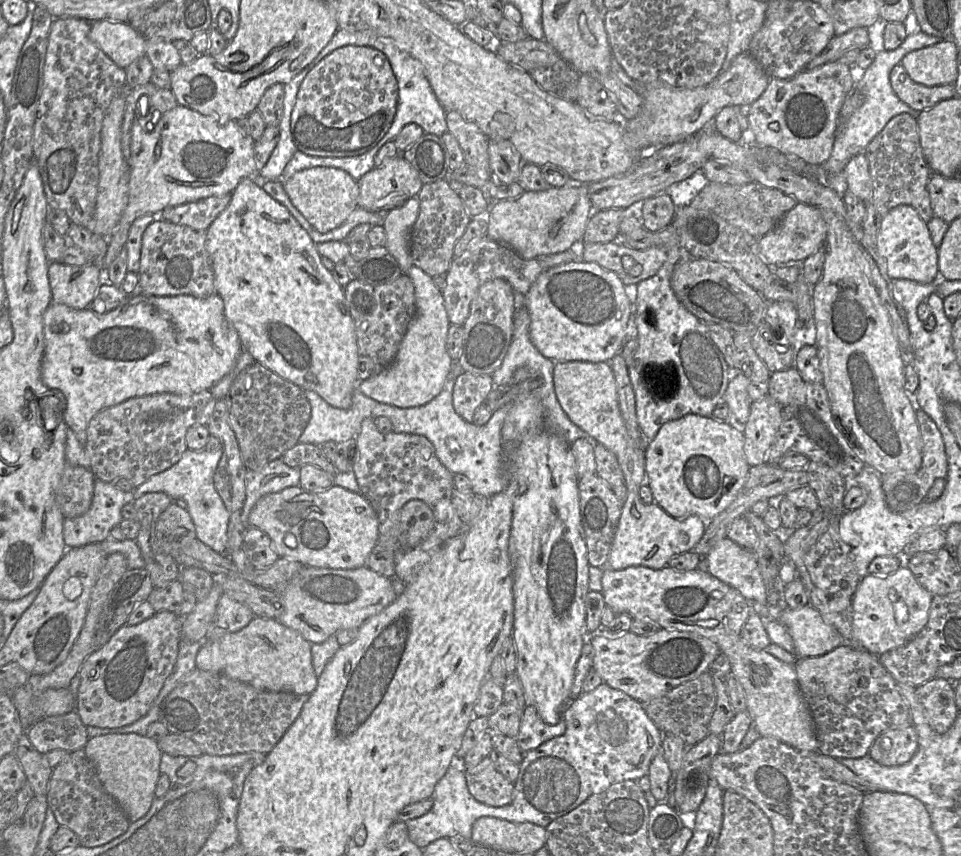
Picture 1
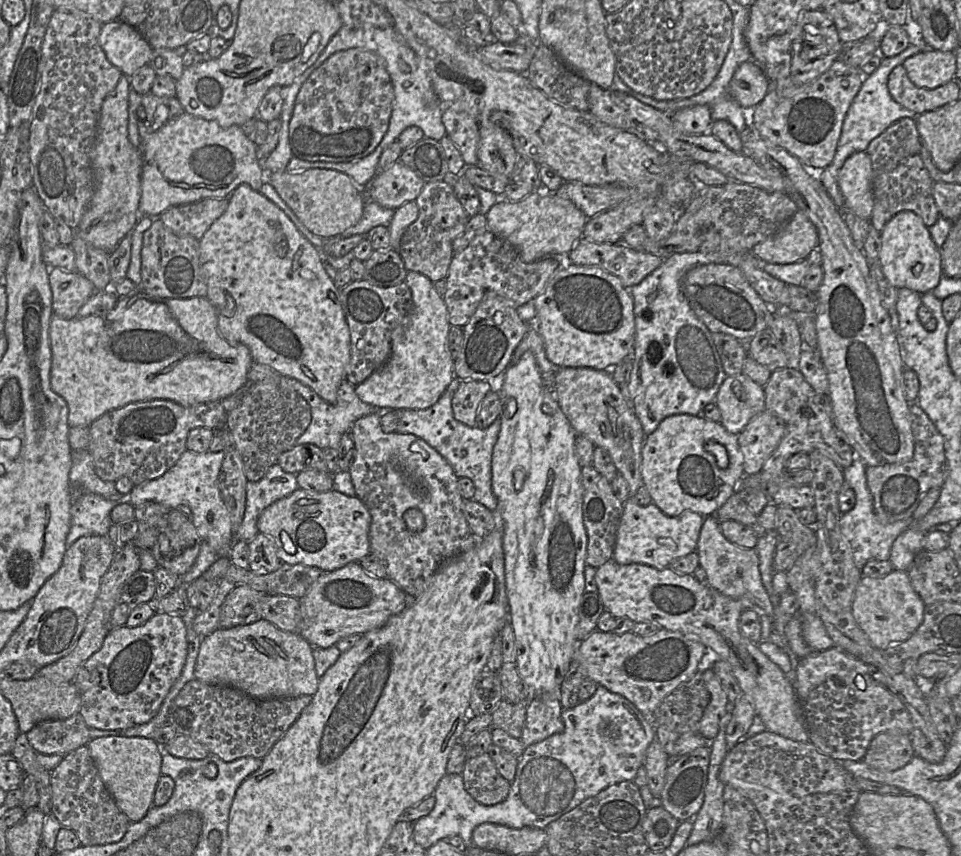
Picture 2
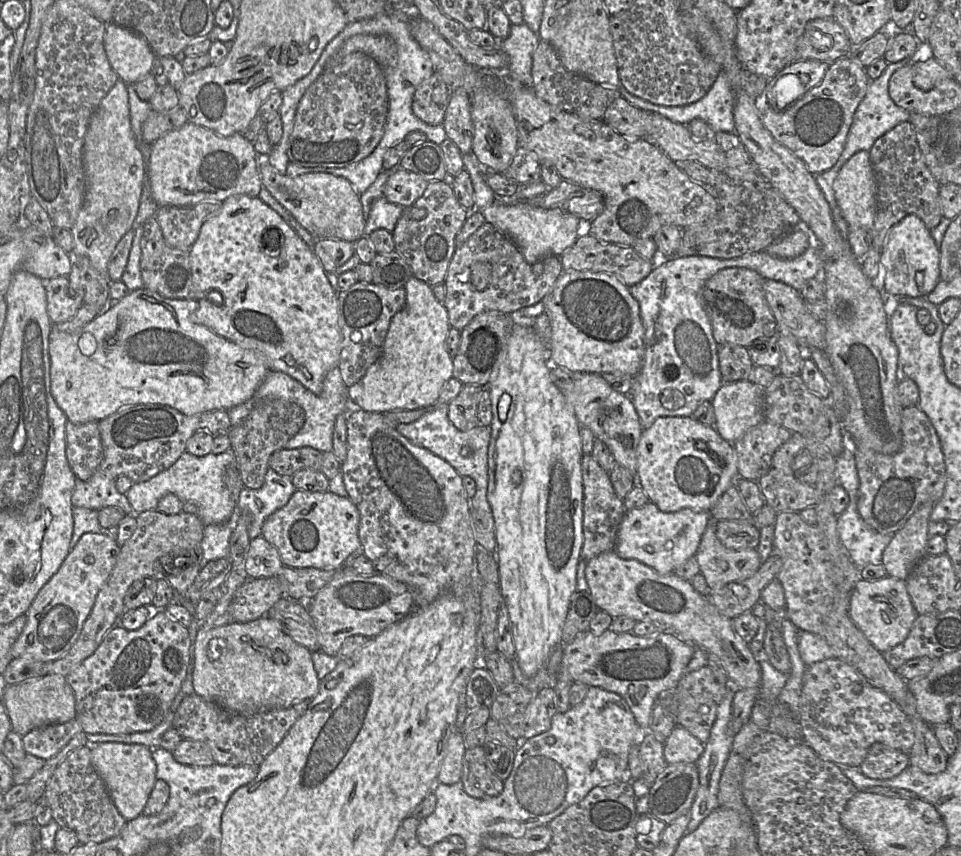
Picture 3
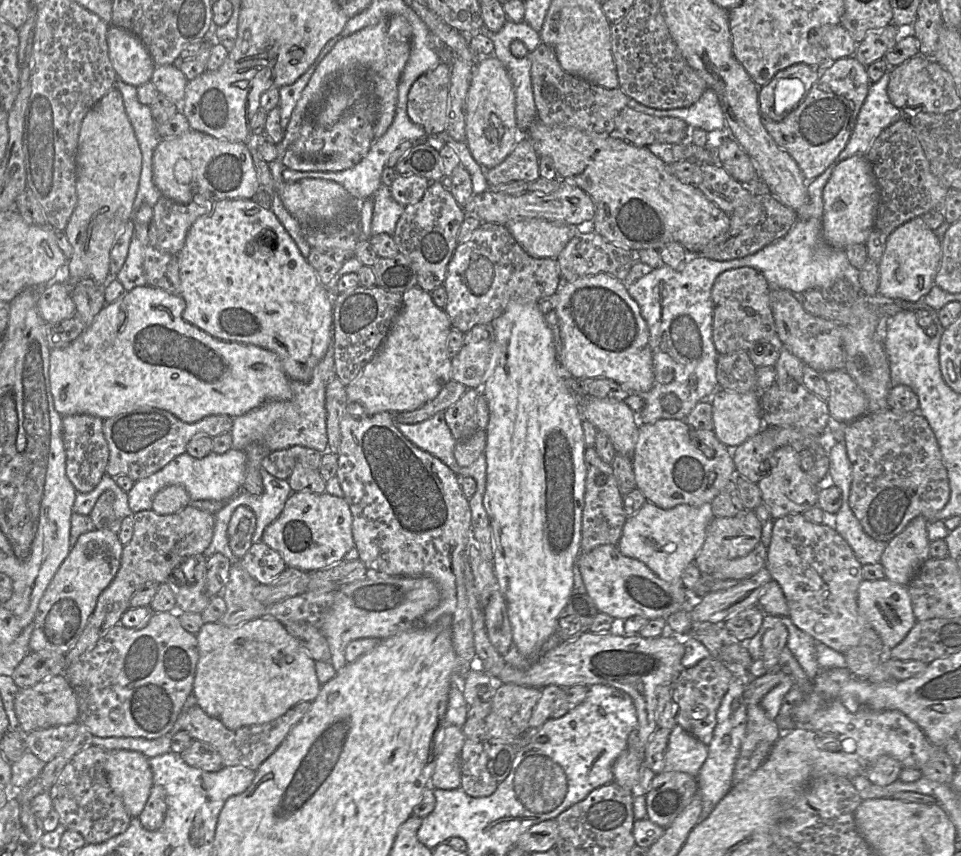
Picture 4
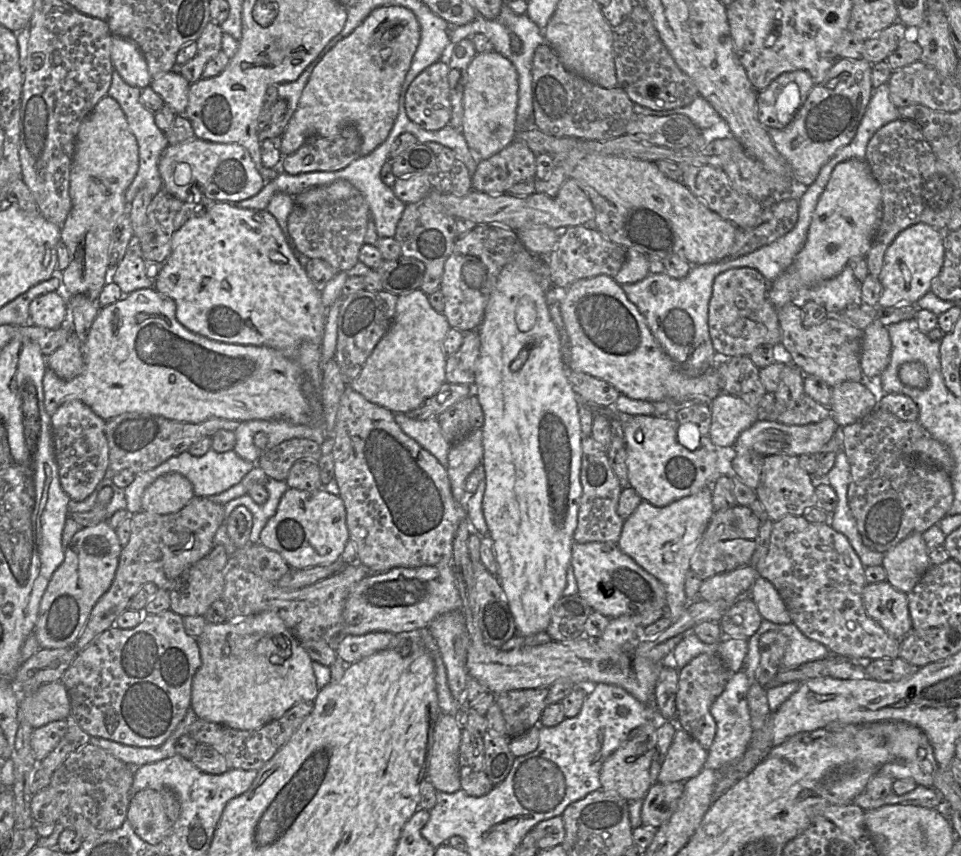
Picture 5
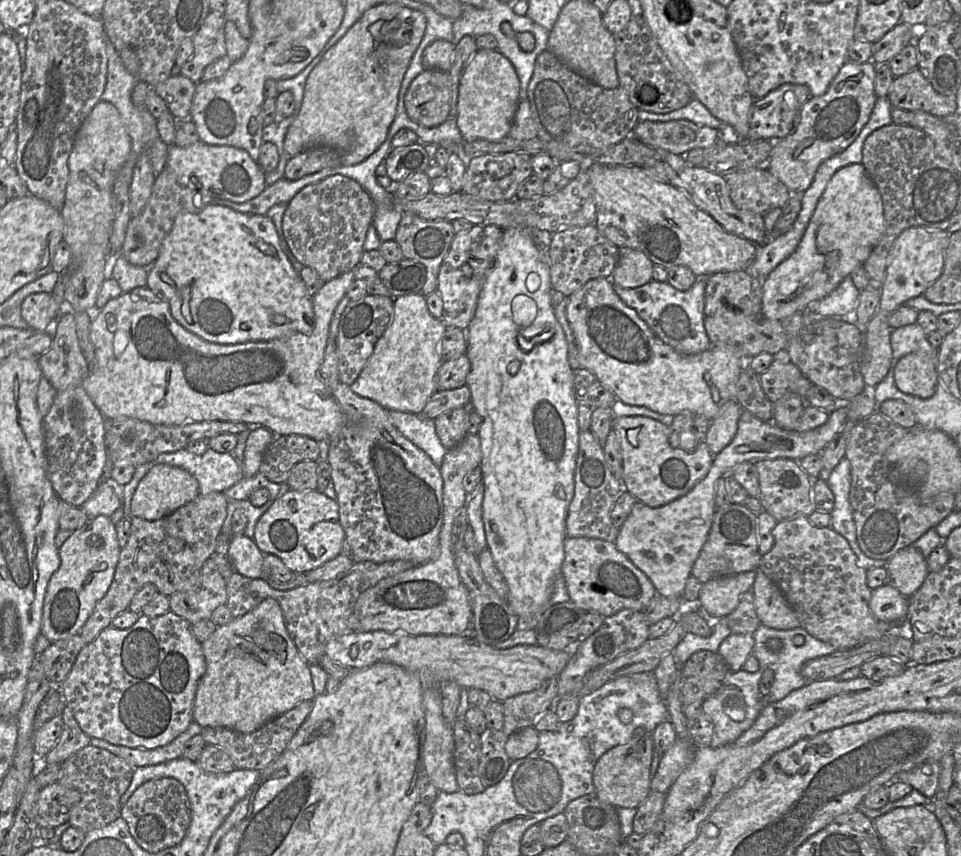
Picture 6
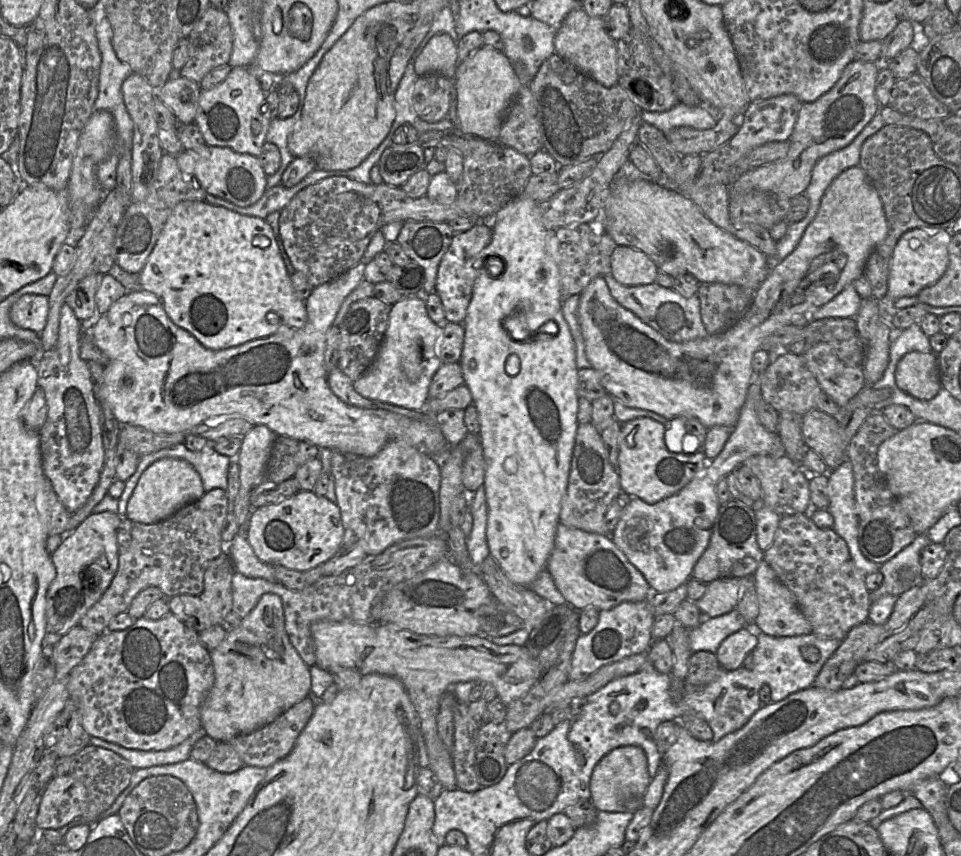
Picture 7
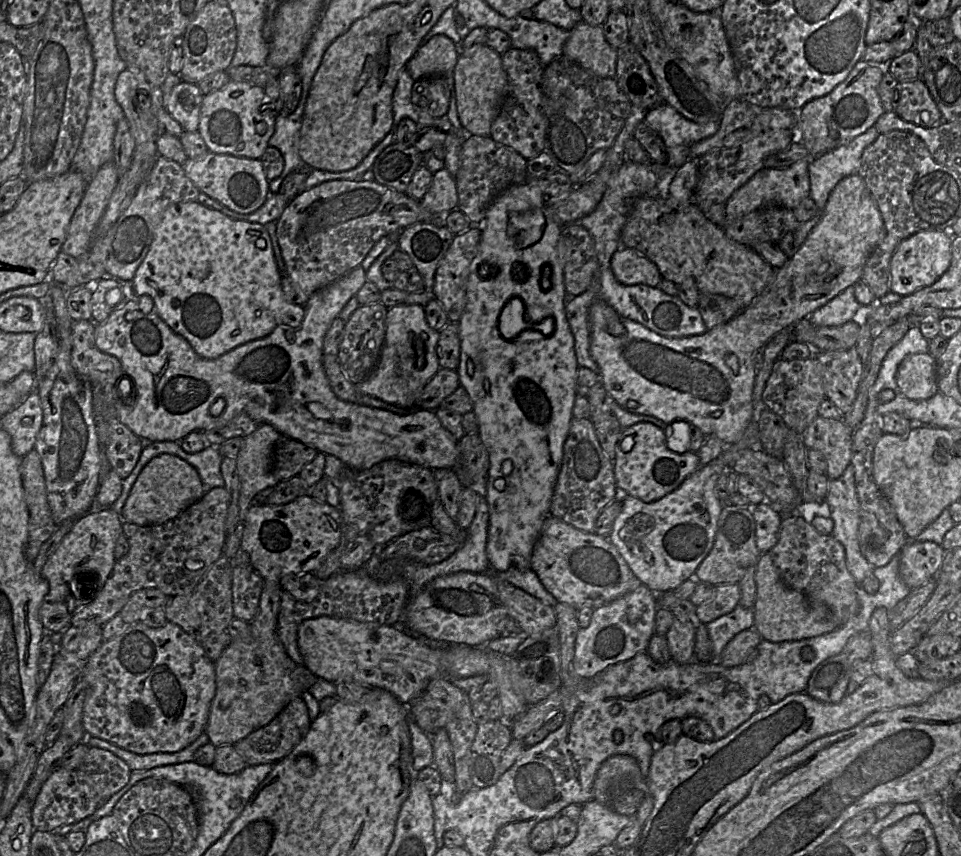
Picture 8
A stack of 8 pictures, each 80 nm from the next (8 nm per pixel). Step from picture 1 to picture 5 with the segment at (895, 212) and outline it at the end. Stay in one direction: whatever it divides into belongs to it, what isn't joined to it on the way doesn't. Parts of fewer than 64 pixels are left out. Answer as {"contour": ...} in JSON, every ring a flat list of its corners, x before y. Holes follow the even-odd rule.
{"contour":[[914,224,901,231,887,248,879,280,882,292,878,305,892,307,912,303,926,295,933,279,940,273,945,255,945,233,927,224]]}

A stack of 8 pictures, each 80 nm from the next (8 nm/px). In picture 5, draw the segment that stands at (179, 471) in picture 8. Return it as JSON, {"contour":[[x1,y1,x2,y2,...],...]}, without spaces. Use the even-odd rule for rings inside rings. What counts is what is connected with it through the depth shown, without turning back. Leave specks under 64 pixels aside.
{"contour":[[176,472,159,476,142,495,142,511,158,515,176,513,195,497,192,483]]}

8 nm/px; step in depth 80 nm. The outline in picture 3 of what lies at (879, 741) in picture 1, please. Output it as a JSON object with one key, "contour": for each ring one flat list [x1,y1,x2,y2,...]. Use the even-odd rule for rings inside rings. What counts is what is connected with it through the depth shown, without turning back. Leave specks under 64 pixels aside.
{"contour":[[876,742,868,749,860,769,869,778,885,780,899,775,909,765,909,754]]}

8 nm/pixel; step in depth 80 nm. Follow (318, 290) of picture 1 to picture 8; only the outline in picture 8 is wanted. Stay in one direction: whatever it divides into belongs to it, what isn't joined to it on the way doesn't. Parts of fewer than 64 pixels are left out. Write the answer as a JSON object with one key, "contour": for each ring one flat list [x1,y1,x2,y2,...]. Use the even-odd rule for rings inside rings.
{"contour":[[197,201,178,202,165,210,161,222,154,231,149,251,139,265,133,279,135,297,148,295,153,299,154,311,177,334,185,338,194,351,204,359,216,359,234,348,269,335,277,326,298,328,303,322,305,309,302,305,289,303,281,286,281,275,273,254,272,242,265,225,244,220,235,220,220,211,204,206]]}

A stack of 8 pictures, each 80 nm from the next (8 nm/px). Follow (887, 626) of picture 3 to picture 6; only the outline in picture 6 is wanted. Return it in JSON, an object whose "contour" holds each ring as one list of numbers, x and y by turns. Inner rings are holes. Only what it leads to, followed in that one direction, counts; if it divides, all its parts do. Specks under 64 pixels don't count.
{"contour":[[890,583,872,590,870,610,880,621,901,624,908,613,908,599]]}

